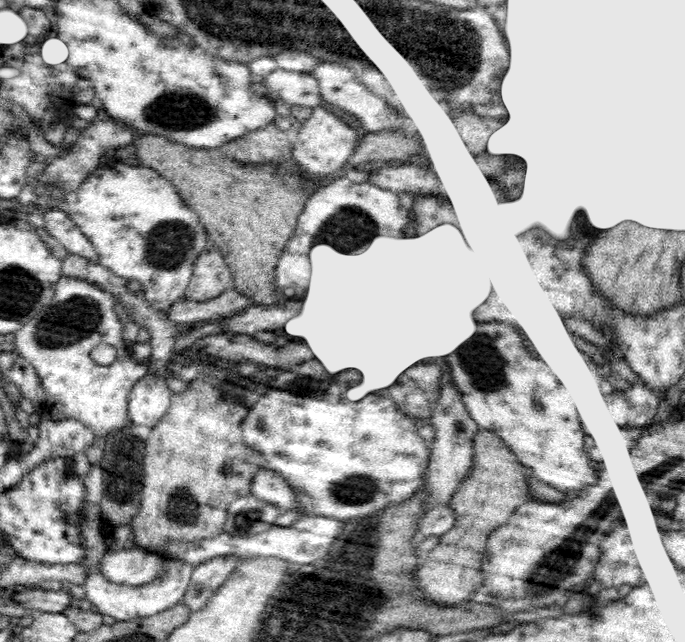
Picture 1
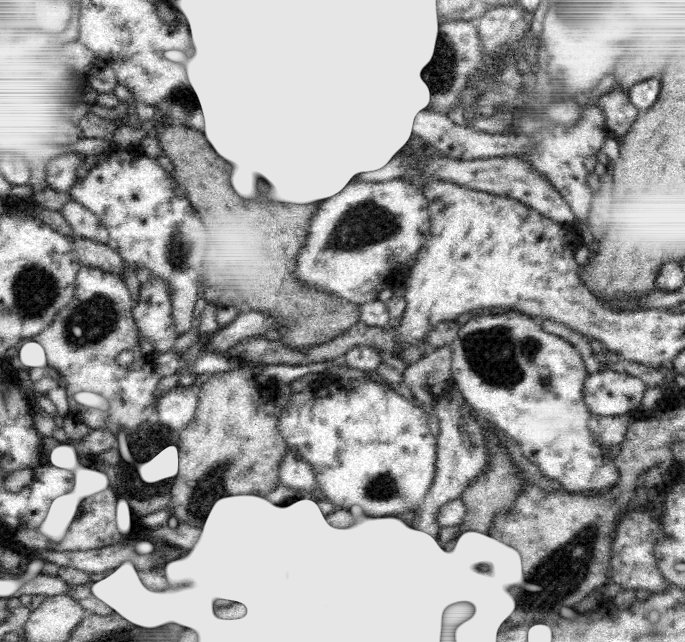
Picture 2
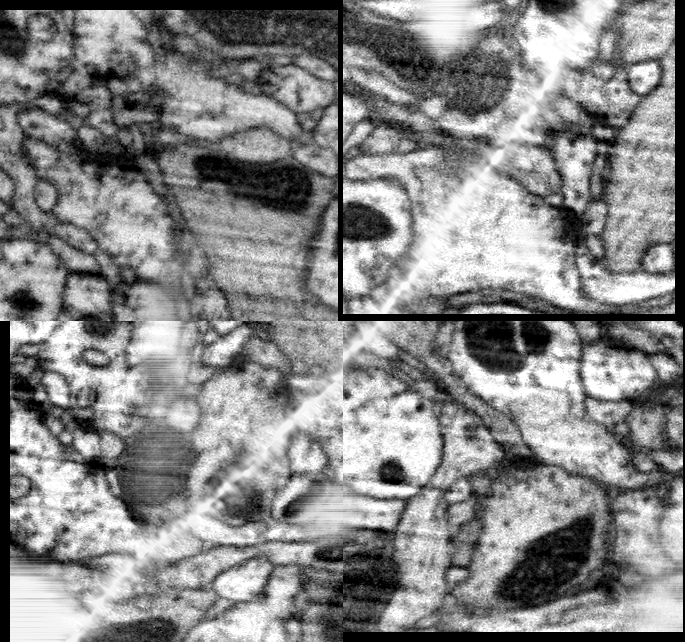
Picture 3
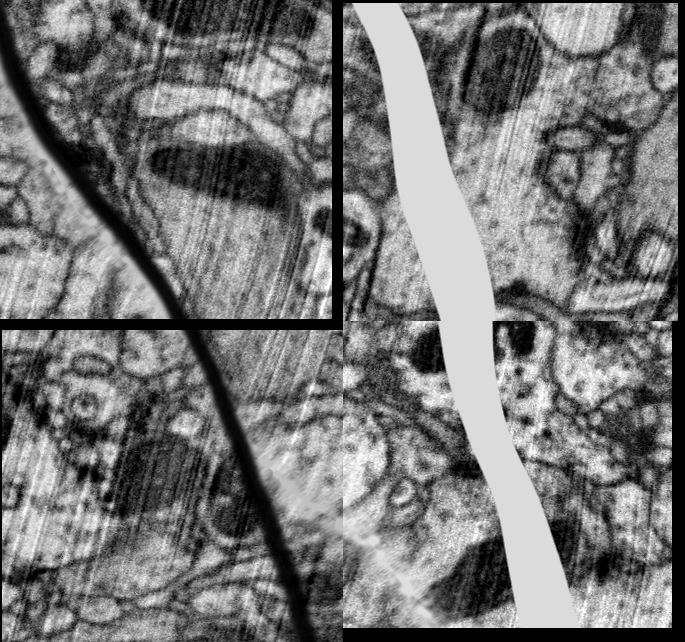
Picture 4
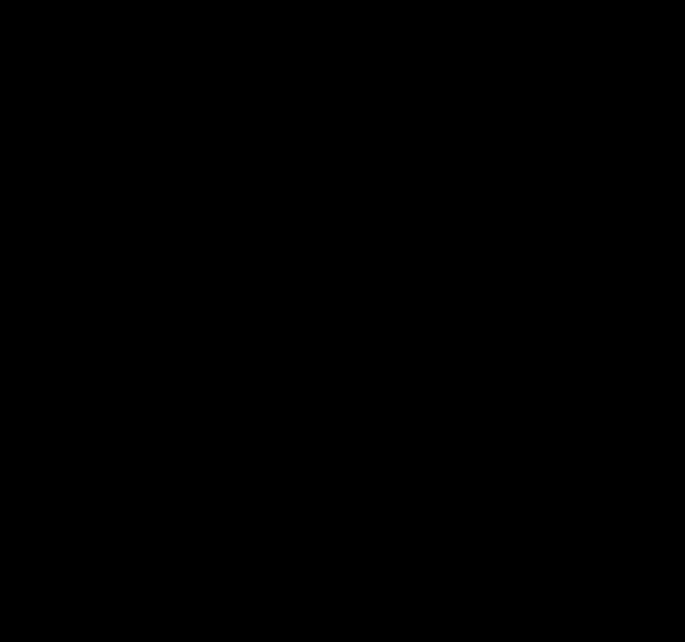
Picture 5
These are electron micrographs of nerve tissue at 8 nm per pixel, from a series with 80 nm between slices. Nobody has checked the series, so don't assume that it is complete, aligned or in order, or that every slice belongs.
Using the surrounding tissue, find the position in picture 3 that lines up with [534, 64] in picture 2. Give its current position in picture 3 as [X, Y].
[519, 63]

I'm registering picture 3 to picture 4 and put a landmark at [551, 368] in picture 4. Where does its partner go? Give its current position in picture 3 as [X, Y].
[570, 372]

